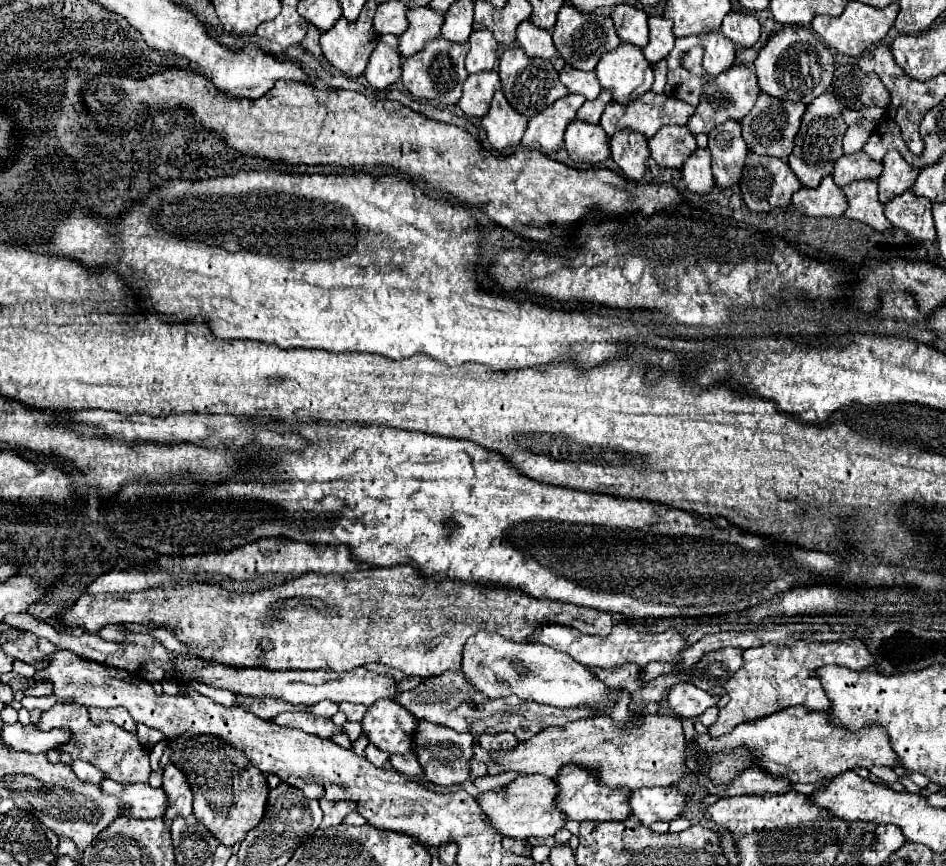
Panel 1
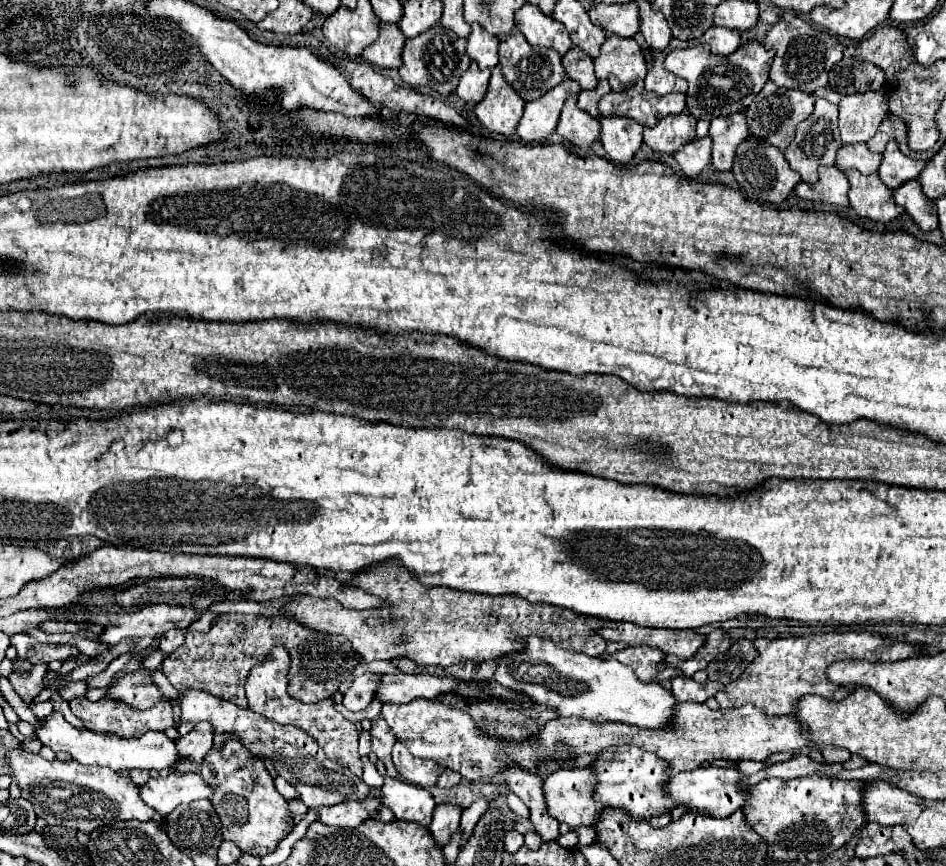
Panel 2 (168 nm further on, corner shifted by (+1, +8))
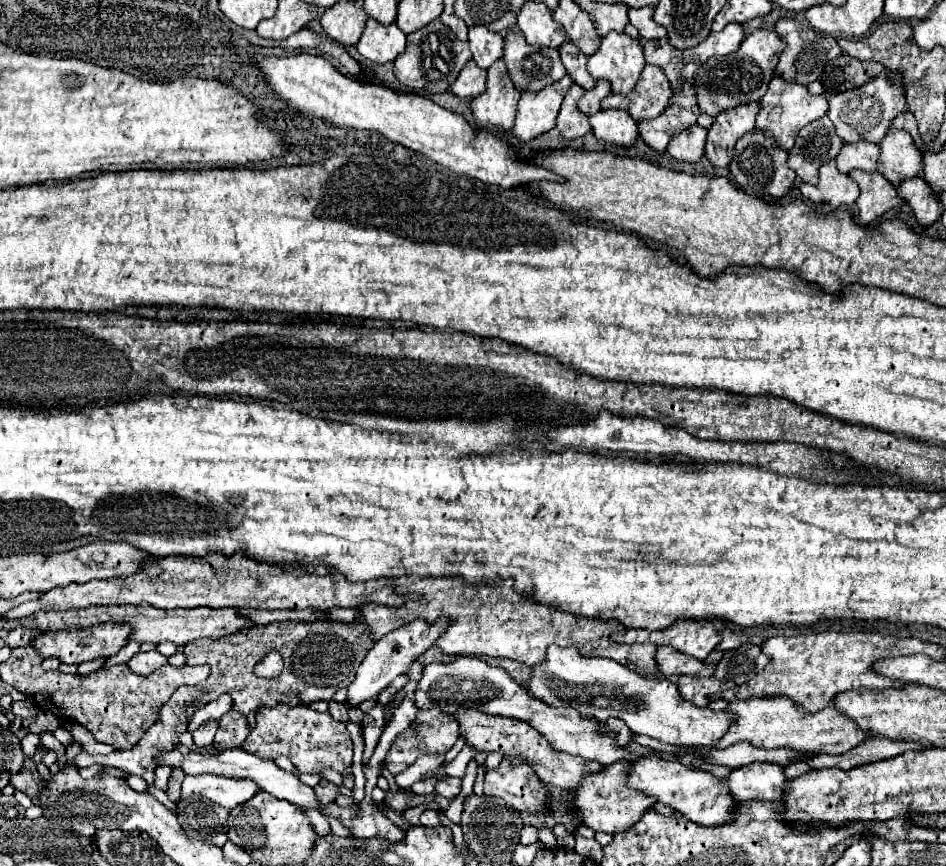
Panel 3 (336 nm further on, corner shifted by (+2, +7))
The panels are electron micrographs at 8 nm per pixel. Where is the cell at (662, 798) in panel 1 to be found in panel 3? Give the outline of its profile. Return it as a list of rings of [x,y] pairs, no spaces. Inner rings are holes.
[[[748,764],[734,768],[724,784],[736,802],[760,800],[776,802],[782,798],[786,776],[778,764]]]

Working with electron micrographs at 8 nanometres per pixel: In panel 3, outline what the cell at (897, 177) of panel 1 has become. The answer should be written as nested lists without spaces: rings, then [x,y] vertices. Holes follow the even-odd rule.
[[[890,128],[884,140],[880,142],[878,172],[894,186],[906,178],[914,178],[922,172],[924,160],[922,152],[914,146],[912,136],[904,130]]]

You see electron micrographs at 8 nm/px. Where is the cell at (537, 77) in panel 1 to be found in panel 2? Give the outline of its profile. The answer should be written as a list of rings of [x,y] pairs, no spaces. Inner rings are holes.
[[[521,33],[509,35],[501,45],[499,45],[499,63],[503,67],[503,75],[509,81],[509,85],[521,95],[523,101],[533,101],[545,95],[549,89],[555,85],[563,83],[567,77],[563,65],[561,65],[561,55],[555,49],[547,47],[531,47]]]

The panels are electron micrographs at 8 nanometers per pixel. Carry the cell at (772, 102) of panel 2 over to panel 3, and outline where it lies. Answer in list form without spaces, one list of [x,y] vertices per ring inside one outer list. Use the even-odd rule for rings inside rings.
[[[774,76],[768,84],[768,92],[760,100],[760,110],[756,114],[756,128],[770,132],[780,148],[790,150],[800,128],[804,124],[818,120],[826,112],[828,112],[828,100],[824,96],[814,96],[814,94],[808,92],[806,86],[792,84],[792,82],[780,80],[780,76]]]

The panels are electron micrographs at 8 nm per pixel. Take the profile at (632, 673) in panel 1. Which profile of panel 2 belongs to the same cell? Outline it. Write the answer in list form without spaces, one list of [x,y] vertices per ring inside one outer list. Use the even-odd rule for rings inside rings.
[[[649,645],[629,647],[625,651],[617,651],[617,653],[607,655],[607,657],[613,657],[613,659],[629,665],[641,681],[659,681],[659,683],[663,683],[663,681],[667,681],[667,679],[671,679],[673,675],[679,673],[675,667],[659,669],[659,665],[665,661],[665,655],[663,655],[661,649],[649,647]]]

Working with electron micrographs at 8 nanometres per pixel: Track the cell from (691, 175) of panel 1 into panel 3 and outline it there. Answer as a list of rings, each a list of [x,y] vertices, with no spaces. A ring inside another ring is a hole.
[[[694,124],[670,140],[668,154],[676,160],[698,162],[704,156],[704,144],[706,144],[706,130]]]

